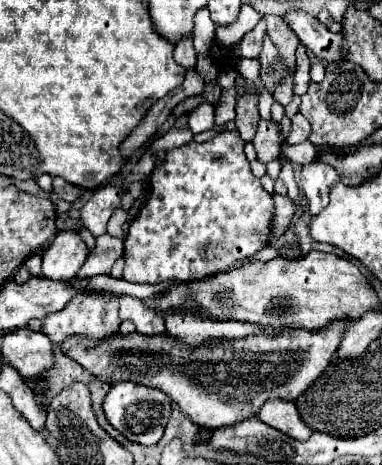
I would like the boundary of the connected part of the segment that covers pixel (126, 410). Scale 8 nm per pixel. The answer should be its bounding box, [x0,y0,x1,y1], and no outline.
[104,381,172,445]

